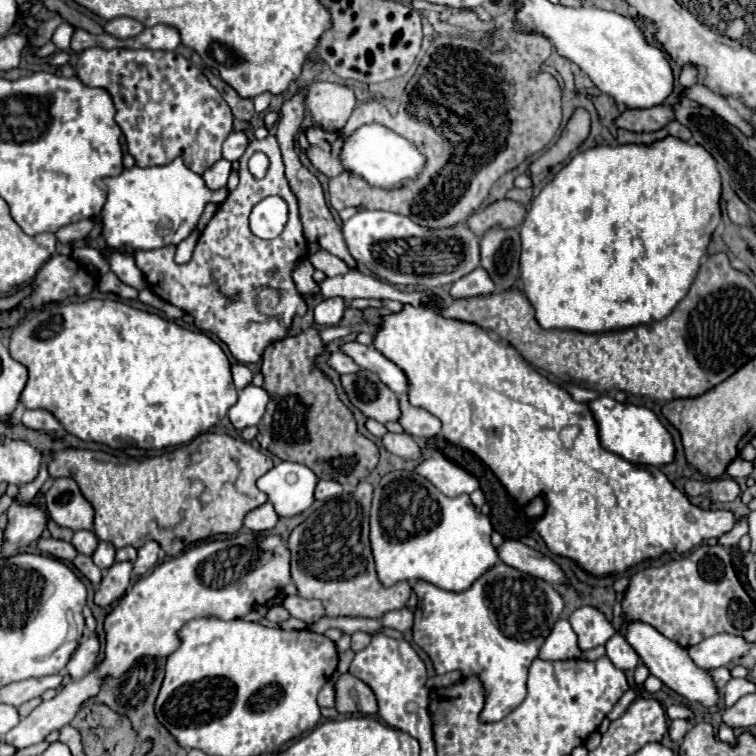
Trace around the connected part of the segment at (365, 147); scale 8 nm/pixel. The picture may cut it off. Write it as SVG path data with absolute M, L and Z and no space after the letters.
M368 124L358 128L342 148L342 164L344 170L350 170L356 176L362 176L370 186L382 188L398 188L406 178L416 178L422 170L424 156L402 136L380 126Z

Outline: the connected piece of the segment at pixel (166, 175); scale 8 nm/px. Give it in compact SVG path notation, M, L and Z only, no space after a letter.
M178 158L164 166L150 166L138 168L132 166L124 170L116 178L104 180L108 188L108 198L102 208L102 222L104 222L104 238L108 246L114 246L116 252L108 258L112 272L128 286L136 290L148 288L142 272L136 268L134 258L120 252L126 246L128 252L134 250L150 250L162 248L168 244L180 244L194 228L200 219L200 214L208 202L220 204L228 196L226 188L218 188L218 192L210 192L206 182L196 172L186 168L184 160Z

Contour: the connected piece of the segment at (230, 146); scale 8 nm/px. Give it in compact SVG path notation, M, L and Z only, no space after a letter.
M230 132L230 136L222 144L222 156L226 160L234 162L234 160L238 160L244 154L246 146L248 146L248 140L246 140L244 132Z

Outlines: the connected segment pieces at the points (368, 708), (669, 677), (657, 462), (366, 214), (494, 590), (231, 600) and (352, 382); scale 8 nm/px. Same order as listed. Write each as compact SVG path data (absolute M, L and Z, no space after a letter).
M338 672L330 678L336 690L336 710L340 714L378 714L378 702L372 688L352 676L350 672Z
M632 622L628 626L626 640L638 652L638 656L642 658L642 662L646 664L646 668L650 670L650 674L654 674L658 680L662 680L668 688L672 688L674 692L682 694L690 702L700 702L704 706L714 706L718 702L716 686L714 686L712 678L708 676L708 672L702 670L702 668L698 668L690 660L688 652L682 646L678 646L676 642L668 640L666 636L662 636L656 628L652 628L650 624L644 624L644 622Z
M600 396L592 400L588 406L594 412L594 418L598 422L600 442L608 452L618 454L632 464L644 464L644 466L664 466L674 462L676 456L674 438L650 408L620 404L608 396Z
M364 210L344 222L342 234L358 264L364 264L376 276L400 286L434 290L454 284L480 266L478 236L474 236L466 224L456 224L454 228L422 228L402 214Z
M504 562L494 564L494 568L490 568L490 572L484 572L466 592L442 592L442 588L434 588L434 584L426 584L424 580L416 580L412 588L418 596L412 626L414 642L430 656L436 674L446 674L450 670L462 670L464 676L478 674L488 692L480 720L498 722L508 716L526 696L528 666L538 656L540 646L544 644L564 608L562 596L546 580L518 572Z
M242 532L230 540L210 540L192 546L178 558L158 564L148 578L140 578L114 606L104 620L106 650L104 660L82 680L72 680L60 692L34 708L14 726L4 740L14 748L26 748L42 742L50 732L70 724L80 706L98 694L106 676L126 674L134 660L142 656L170 656L178 648L178 628L192 618L218 616L220 620L242 618L254 606L274 598L290 578L290 552L278 536L254 536Z
M362 370L356 374L342 374L340 384L348 400L368 418L378 422L398 420L398 396L390 392L380 380L376 372Z

